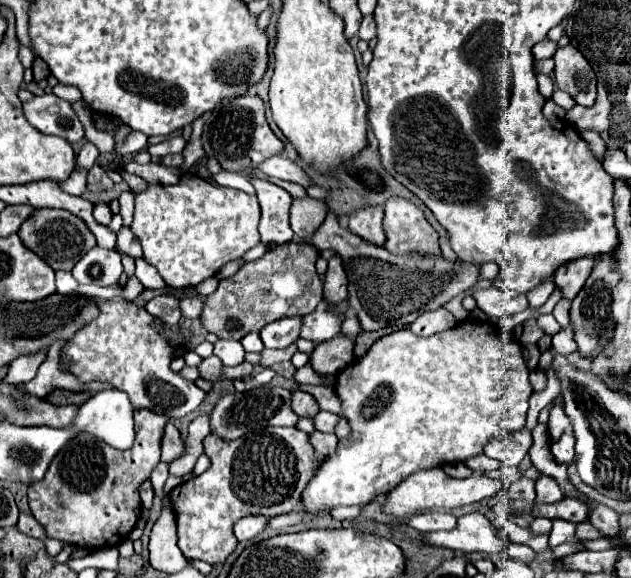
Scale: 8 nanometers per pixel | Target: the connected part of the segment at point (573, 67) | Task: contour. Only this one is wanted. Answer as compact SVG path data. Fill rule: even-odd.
M574 46L558 48L552 58L557 87L568 92L576 104L592 106L596 102L596 74L588 60Z

